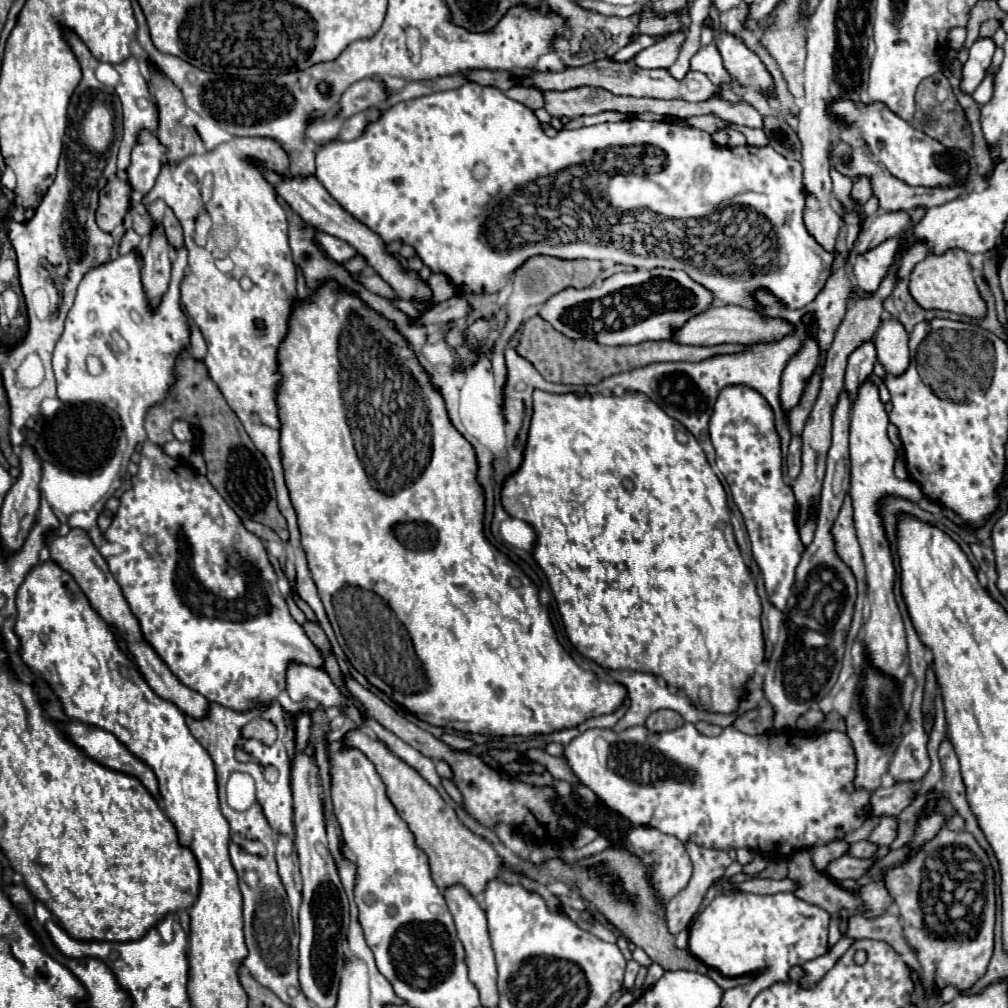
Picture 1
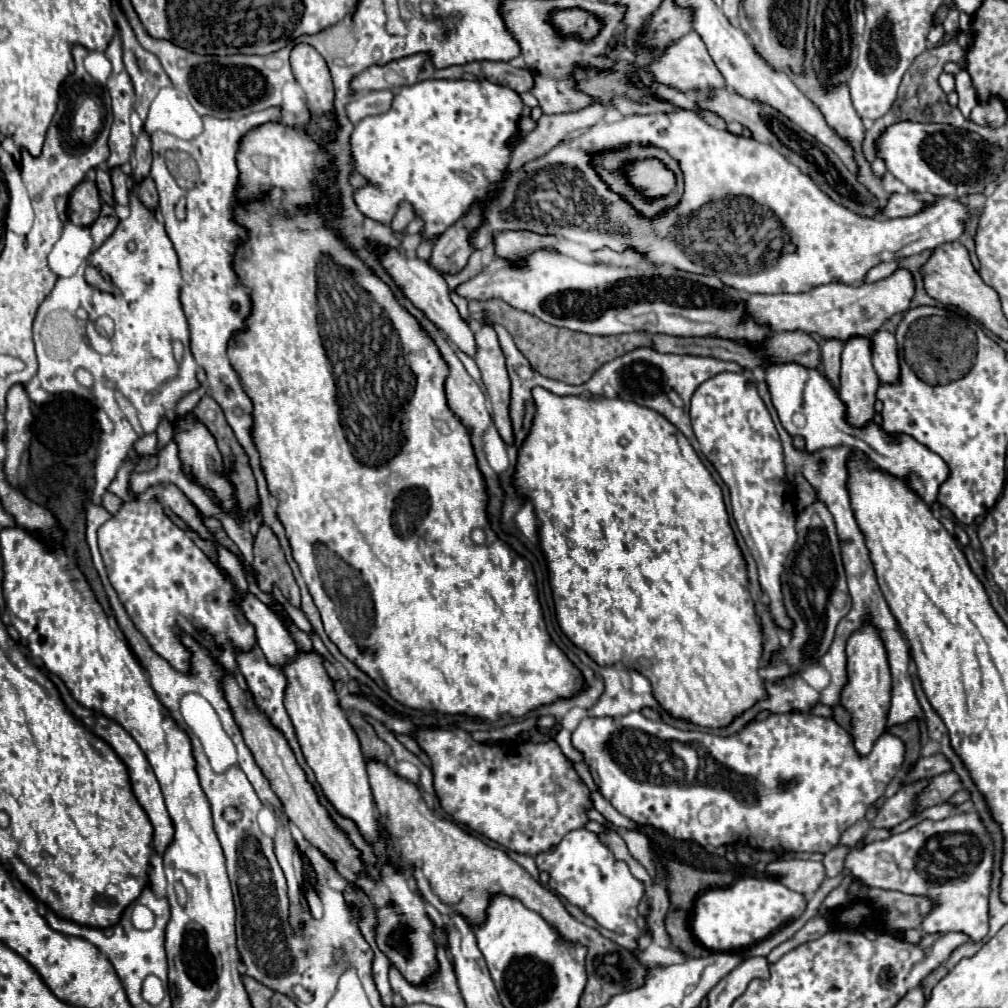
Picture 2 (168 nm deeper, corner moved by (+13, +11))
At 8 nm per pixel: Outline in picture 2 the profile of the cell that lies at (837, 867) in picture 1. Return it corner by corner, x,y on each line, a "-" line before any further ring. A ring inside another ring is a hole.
976,812
952,814
944,820
922,820
914,828
888,840
872,842
864,850
852,848
846,868
866,886
930,896
936,906
922,922
922,930
964,932
974,942
988,934
988,898
994,866
994,842

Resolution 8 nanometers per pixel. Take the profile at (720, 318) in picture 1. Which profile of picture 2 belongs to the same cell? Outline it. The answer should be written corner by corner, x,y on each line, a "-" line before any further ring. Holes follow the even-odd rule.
898,268
892,276
878,280
874,284
858,284
846,286
840,282
812,288
802,294
774,294
762,296
754,294
746,300
748,314
754,316
760,324
770,324
774,332
782,330
802,330
802,332
818,332
822,338
838,338
846,342
852,336
872,336
878,328
898,312
906,312
910,308
910,300
914,296
914,278
910,270

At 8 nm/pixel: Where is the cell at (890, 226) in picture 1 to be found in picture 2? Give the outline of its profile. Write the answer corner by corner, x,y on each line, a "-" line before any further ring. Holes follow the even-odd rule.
914,192
908,194
892,194
884,208
884,216
900,218
900,216
914,216
926,208
926,202
920,200

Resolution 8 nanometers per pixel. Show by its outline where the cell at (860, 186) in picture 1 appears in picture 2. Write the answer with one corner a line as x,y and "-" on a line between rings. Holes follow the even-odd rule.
952,40
950,44
946,46
938,46
938,48
932,48
932,50
926,50
922,52
914,62
912,66
908,68
902,84
900,84
900,92
898,92
898,98
894,102
894,106
890,108
890,112
884,116
884,118
878,118
876,122
868,122
864,120
864,126
866,126
866,138
864,138
864,154
866,158
872,162
876,158
876,140
880,138
880,134
890,126
890,124
896,124
896,122
904,122
904,120
910,120
910,122
946,122
946,124
952,124
952,126
962,126
964,124
964,116
960,114
958,108
952,108
946,100
946,94
942,92
942,88
938,86
938,76
942,74
942,68
946,62
956,62
956,60
962,60
964,56
964,50
958,46
956,40

